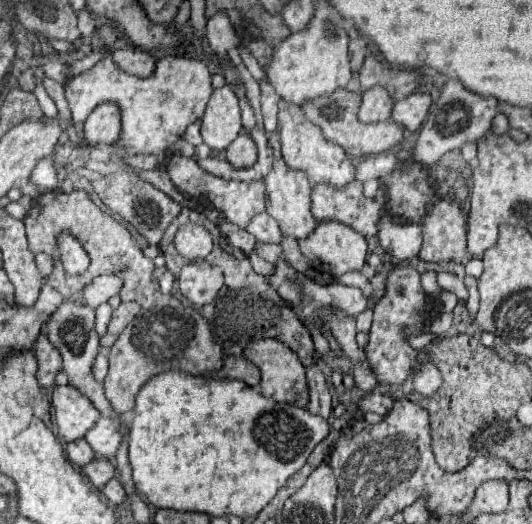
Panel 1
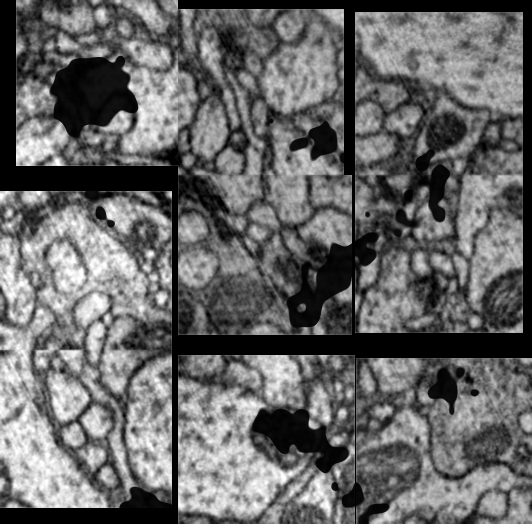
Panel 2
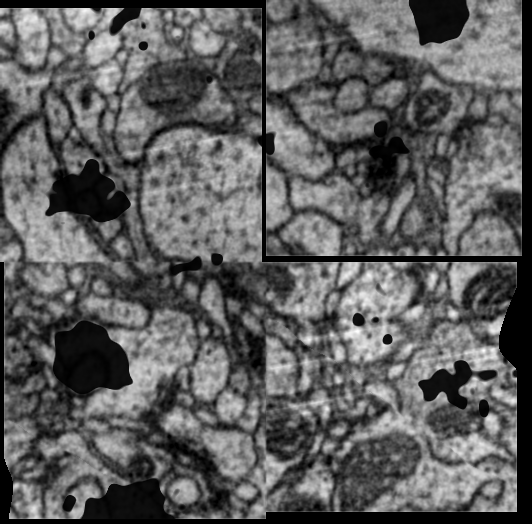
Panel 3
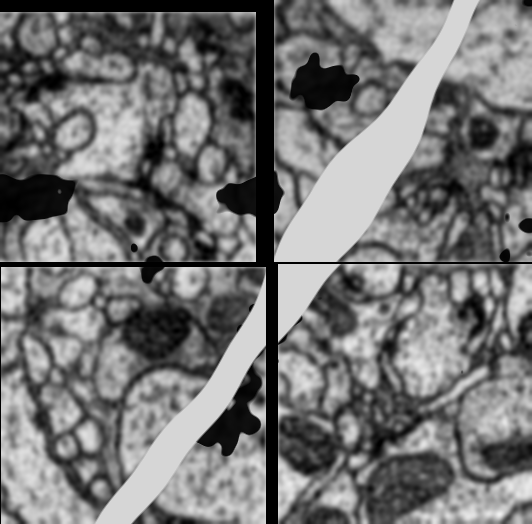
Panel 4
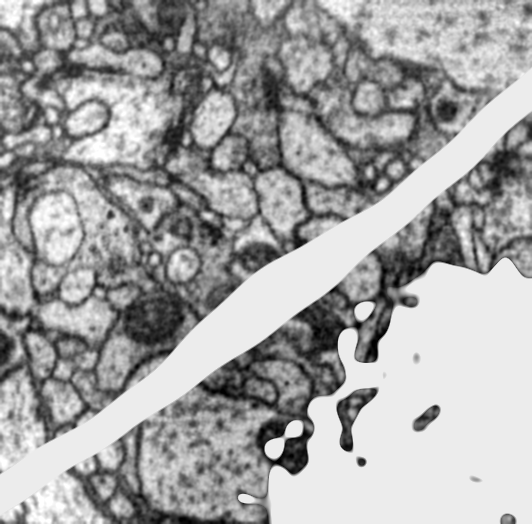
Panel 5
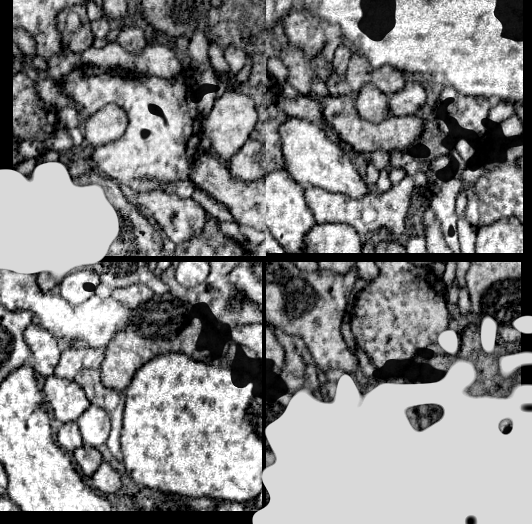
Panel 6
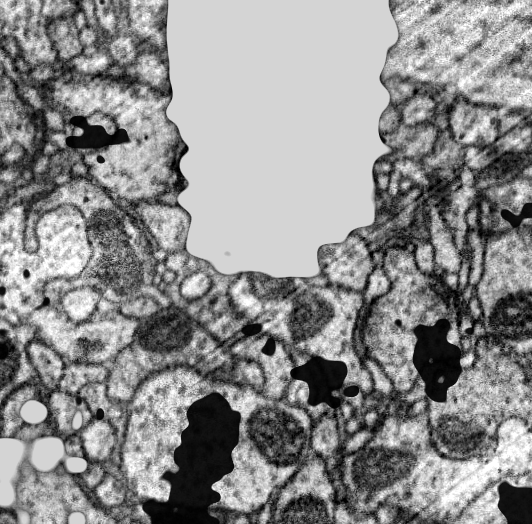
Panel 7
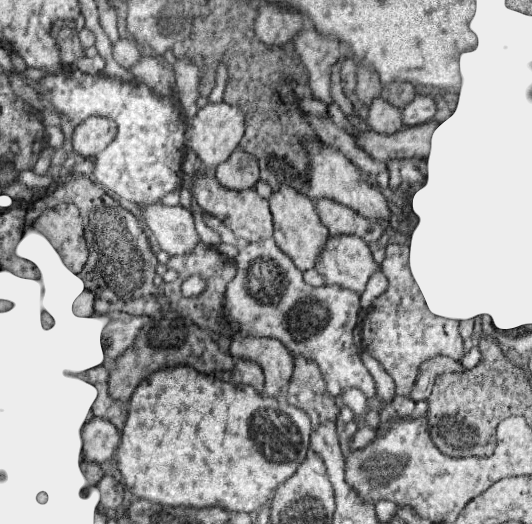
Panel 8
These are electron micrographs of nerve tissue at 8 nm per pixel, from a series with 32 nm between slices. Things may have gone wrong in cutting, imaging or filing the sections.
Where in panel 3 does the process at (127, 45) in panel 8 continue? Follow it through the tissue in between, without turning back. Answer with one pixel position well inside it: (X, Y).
(100, 286)

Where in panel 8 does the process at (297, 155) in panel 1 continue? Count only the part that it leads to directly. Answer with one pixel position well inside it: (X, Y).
(332, 176)

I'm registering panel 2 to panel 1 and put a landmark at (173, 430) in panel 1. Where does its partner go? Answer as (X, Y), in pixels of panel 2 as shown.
(167, 414)

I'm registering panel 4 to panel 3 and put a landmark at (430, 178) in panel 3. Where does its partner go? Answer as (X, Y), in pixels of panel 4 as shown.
(486, 208)

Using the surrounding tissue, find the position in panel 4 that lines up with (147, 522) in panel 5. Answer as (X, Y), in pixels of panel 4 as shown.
(151, 522)

